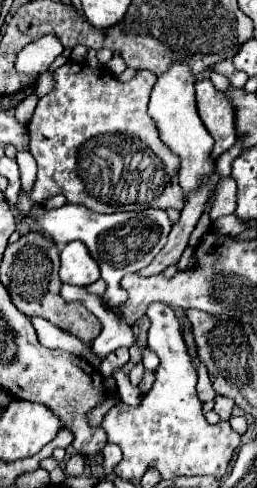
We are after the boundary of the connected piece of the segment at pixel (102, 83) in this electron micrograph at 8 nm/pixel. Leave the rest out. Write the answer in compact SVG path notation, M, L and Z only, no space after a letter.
M65 63L63 67L59 67L55 71L55 89L49 95L45 95L43 99L39 99L39 103L35 107L35 113L33 113L29 125L27 125L27 131L29 131L29 153L35 157L39 171L37 171L37 179L35 179L33 191L29 194L25 194L21 190L19 192L19 201L16 208L20 215L35 219L35 215L31 211L33 205L43 207L44 202L54 195L65 195L67 203L85 205L87 209L99 211L99 213L141 211L141 209L149 209L149 207L155 207L155 209L175 207L175 209L181 211L183 209L183 205L181 205L181 187L177 185L177 165L179 165L179 161L177 161L177 157L173 157L173 153L169 153L169 149L165 149L163 141L157 137L157 129L153 129L153 121L149 121L149 115L147 115L147 103L149 103L149 95L151 95L151 89L153 89L155 83L157 83L157 75L147 71L147 69L139 69L137 75L131 81L121 83L109 71L101 71L97 75L97 69L91 69L85 63Z

